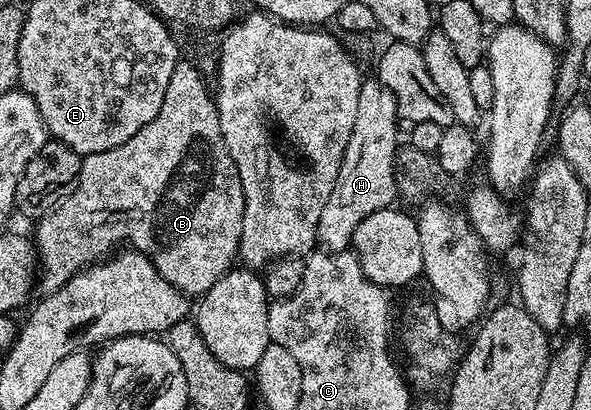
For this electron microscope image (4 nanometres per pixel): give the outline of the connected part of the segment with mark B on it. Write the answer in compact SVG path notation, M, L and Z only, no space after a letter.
M179 62L167 85L158 116L122 145L84 157L77 182L65 199L36 221L40 287L42 284L46 293L54 292L75 273L106 259L118 246L125 245L148 256L155 270L159 270L171 286L190 298L200 298L234 267L238 259L244 205L243 186L233 159L225 151L217 102L211 95L210 85L196 66Z

